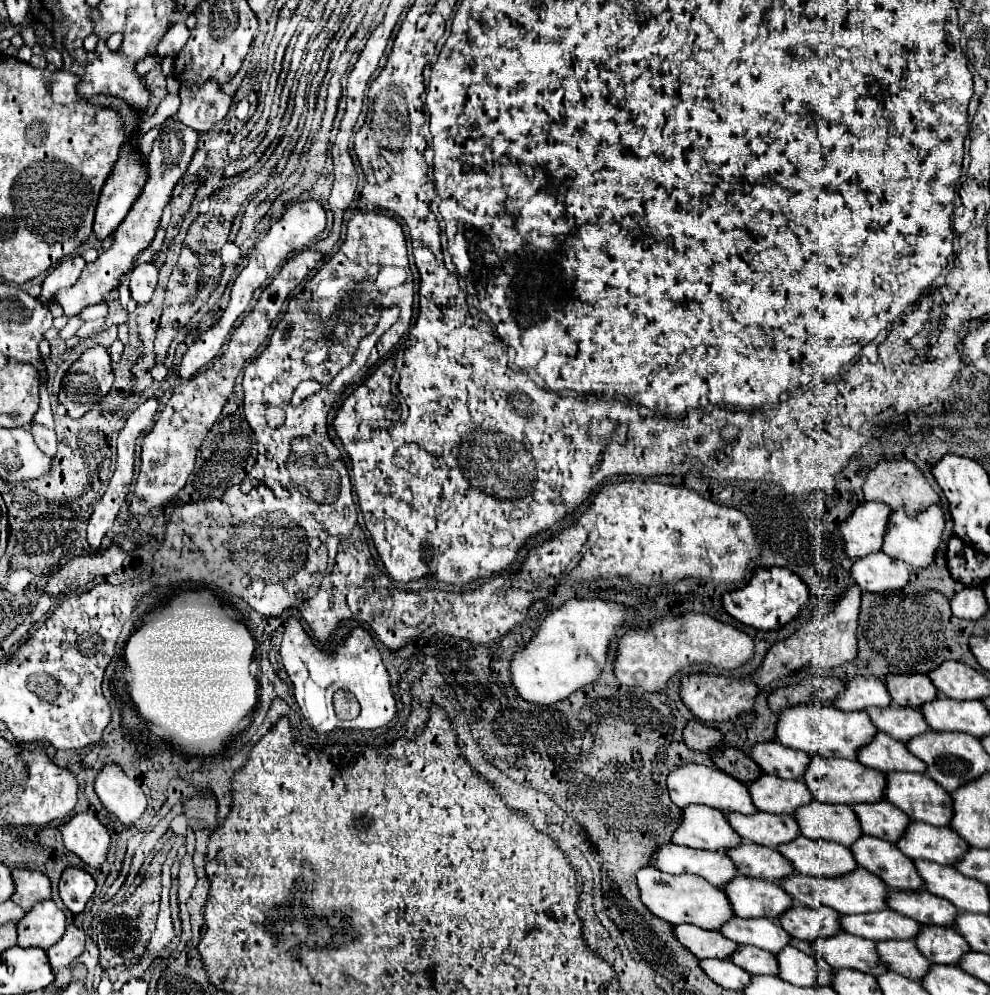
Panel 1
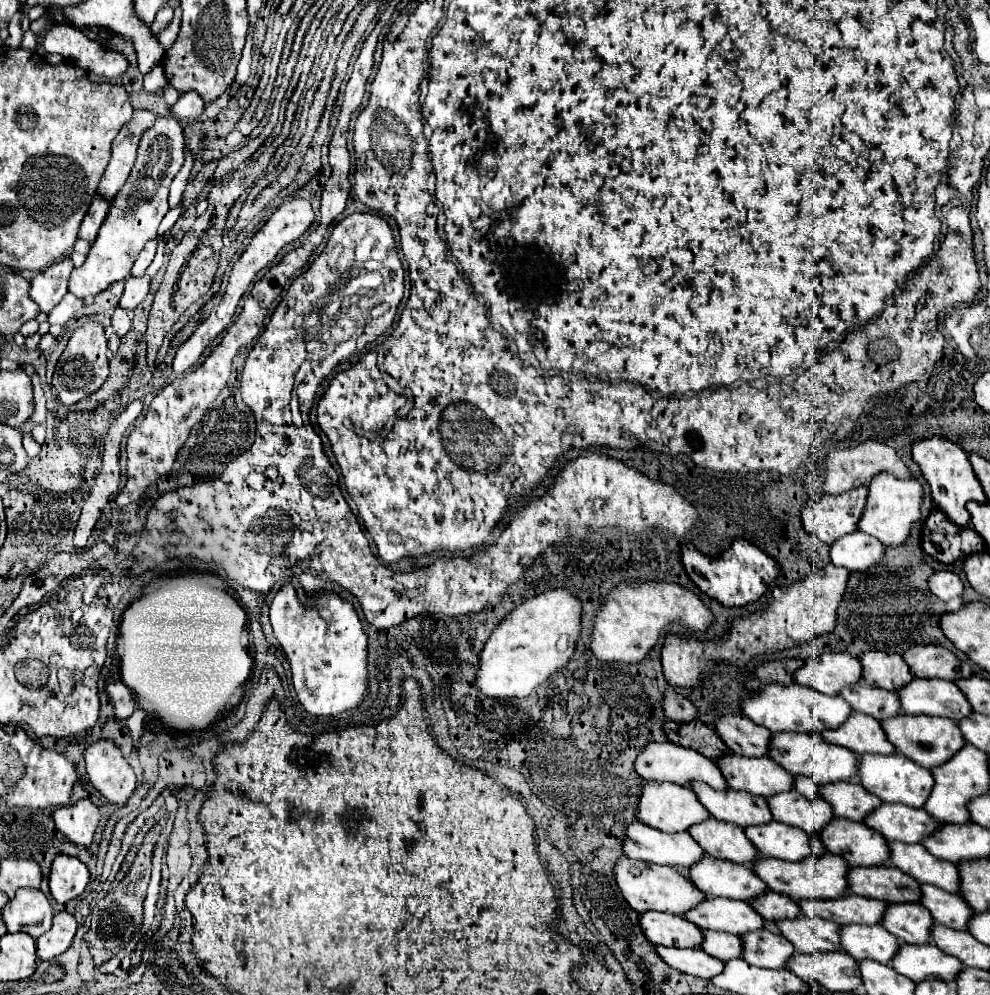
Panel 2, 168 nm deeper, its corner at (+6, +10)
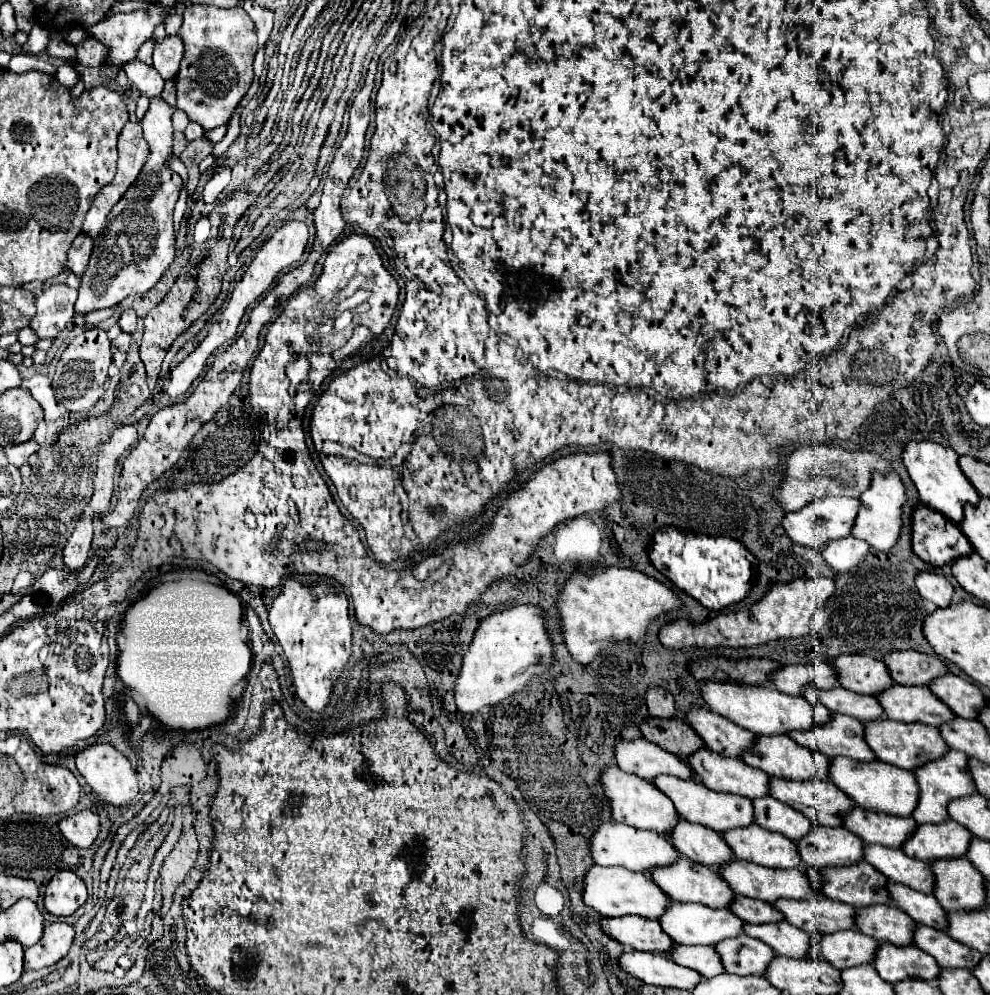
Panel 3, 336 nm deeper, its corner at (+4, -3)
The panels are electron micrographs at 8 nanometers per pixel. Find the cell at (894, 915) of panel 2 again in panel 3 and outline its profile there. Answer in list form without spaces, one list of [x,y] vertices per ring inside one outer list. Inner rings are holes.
[[[872,905],[866,909],[858,909],[856,925],[862,933],[878,939],[880,943],[890,945],[914,945],[916,921],[906,915],[896,905]]]

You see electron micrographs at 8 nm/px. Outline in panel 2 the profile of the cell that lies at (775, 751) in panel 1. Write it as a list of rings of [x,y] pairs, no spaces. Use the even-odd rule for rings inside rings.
[[[726,714],[714,722],[714,730],[730,752],[742,756],[768,756],[768,744],[772,732],[754,724],[746,716]]]

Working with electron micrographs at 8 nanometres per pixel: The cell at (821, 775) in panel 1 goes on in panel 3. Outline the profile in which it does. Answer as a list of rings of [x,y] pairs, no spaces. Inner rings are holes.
[[[788,735],[786,737],[758,737],[754,743],[754,749],[748,749],[744,753],[744,763],[750,767],[766,771],[770,777],[780,777],[780,779],[794,779],[794,781],[808,781],[808,779],[822,779],[830,781],[830,759],[824,757],[822,753],[810,751],[806,747],[798,747]]]

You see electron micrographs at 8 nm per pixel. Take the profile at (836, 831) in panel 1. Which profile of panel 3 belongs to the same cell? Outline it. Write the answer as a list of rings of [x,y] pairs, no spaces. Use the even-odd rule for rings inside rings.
[[[762,797],[752,803],[754,803],[756,825],[768,831],[782,833],[792,841],[800,841],[814,827],[814,823],[804,813],[798,813],[796,809],[774,797]]]

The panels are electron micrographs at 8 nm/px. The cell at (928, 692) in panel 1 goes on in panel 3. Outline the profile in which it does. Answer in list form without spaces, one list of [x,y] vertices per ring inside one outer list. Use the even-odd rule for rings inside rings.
[[[850,655],[838,657],[838,661],[834,661],[834,667],[838,669],[840,685],[854,693],[876,695],[894,685],[884,661],[874,661],[862,655]]]

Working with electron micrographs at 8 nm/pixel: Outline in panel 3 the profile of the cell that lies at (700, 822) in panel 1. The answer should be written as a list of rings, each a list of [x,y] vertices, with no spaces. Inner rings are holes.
[[[610,767],[604,771],[602,775],[602,785],[606,791],[606,797],[612,803],[612,817],[618,823],[636,827],[636,829],[646,829],[646,831],[654,831],[658,835],[664,835],[670,839],[670,833],[674,829],[674,825],[680,821],[680,813],[676,811],[674,803],[670,801],[670,797],[666,797],[660,789],[656,789],[654,783],[638,779],[630,773],[624,773],[620,767]]]

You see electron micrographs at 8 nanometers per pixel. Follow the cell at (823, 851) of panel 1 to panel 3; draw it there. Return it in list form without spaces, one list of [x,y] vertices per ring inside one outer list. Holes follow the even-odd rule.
[[[748,825],[746,829],[732,829],[722,833],[734,855],[742,861],[772,869],[792,869],[800,863],[796,843],[780,833],[766,831],[762,827]]]

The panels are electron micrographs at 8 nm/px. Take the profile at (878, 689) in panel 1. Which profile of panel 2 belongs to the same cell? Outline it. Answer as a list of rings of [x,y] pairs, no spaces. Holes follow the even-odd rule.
[[[826,652],[798,668],[794,682],[834,696],[840,688],[860,682],[860,660],[848,654]]]

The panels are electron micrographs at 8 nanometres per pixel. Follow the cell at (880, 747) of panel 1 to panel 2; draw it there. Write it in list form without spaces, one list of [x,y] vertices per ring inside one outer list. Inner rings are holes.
[[[850,712],[848,720],[834,730],[822,732],[826,742],[844,746],[854,754],[894,754],[894,746],[888,742],[880,728],[880,722],[862,712]]]

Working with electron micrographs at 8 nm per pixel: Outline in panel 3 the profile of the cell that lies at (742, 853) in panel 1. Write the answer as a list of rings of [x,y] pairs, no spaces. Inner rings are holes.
[[[680,819],[676,829],[670,833],[674,847],[688,859],[708,865],[708,867],[724,867],[734,861],[734,853],[724,841],[724,837],[704,825],[694,825],[686,819]]]

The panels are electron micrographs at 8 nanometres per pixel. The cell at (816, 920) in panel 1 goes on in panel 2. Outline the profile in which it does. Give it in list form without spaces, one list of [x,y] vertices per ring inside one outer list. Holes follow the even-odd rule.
[[[770,890],[750,900],[750,906],[764,920],[784,920],[784,918],[796,918],[800,914],[800,906],[792,898],[778,892],[770,892]]]

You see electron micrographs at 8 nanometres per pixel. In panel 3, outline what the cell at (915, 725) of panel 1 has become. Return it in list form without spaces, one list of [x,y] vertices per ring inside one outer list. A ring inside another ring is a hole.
[[[808,689],[804,693],[804,697],[810,703],[822,703],[826,705],[832,713],[842,713],[842,715],[850,715],[860,719],[862,723],[866,721],[876,721],[884,717],[884,709],[878,703],[876,697],[872,695],[858,695],[852,693],[848,689],[832,689],[832,691],[824,691],[824,689]]]

